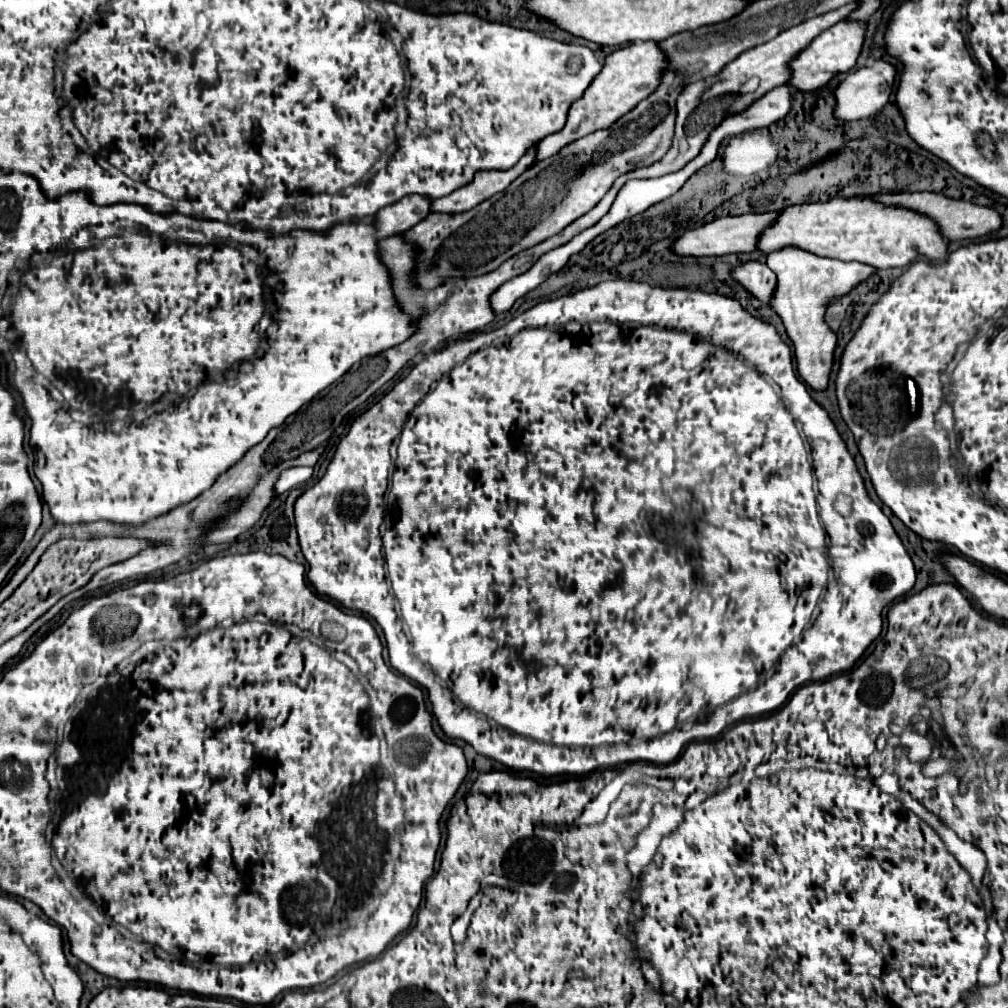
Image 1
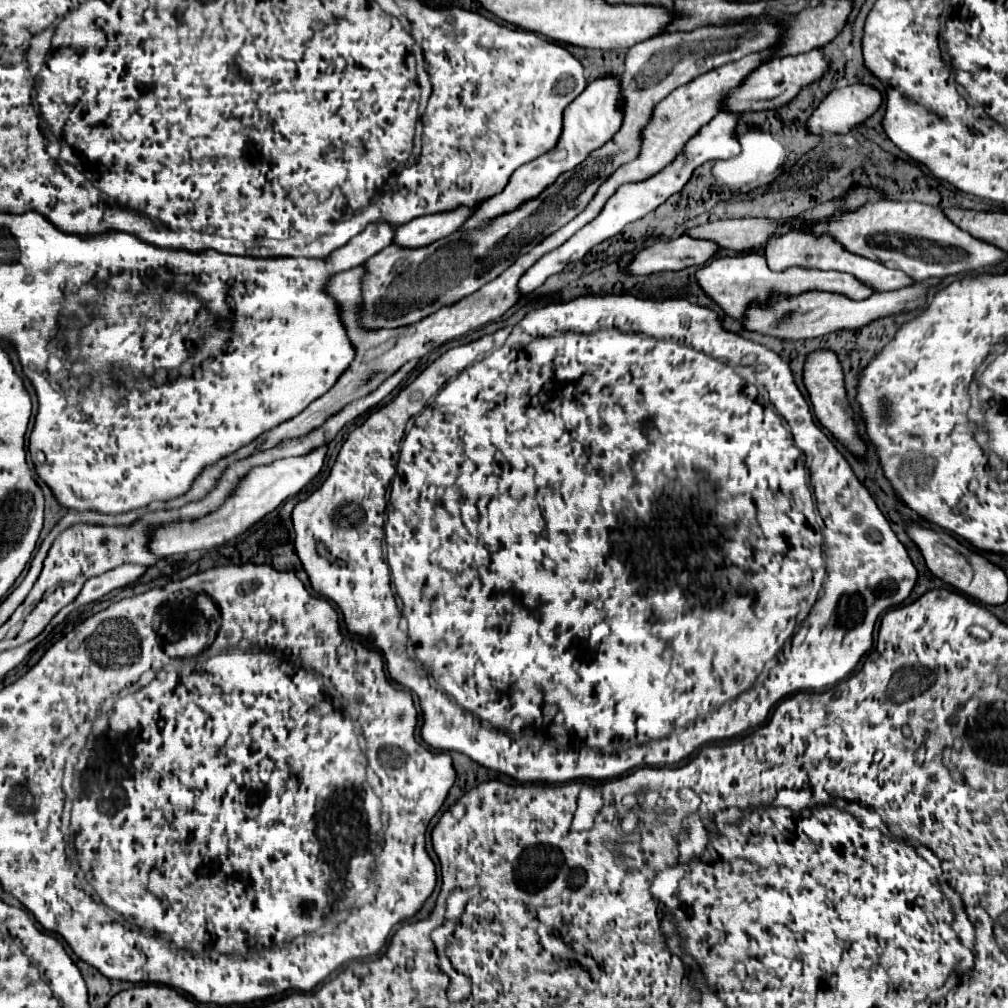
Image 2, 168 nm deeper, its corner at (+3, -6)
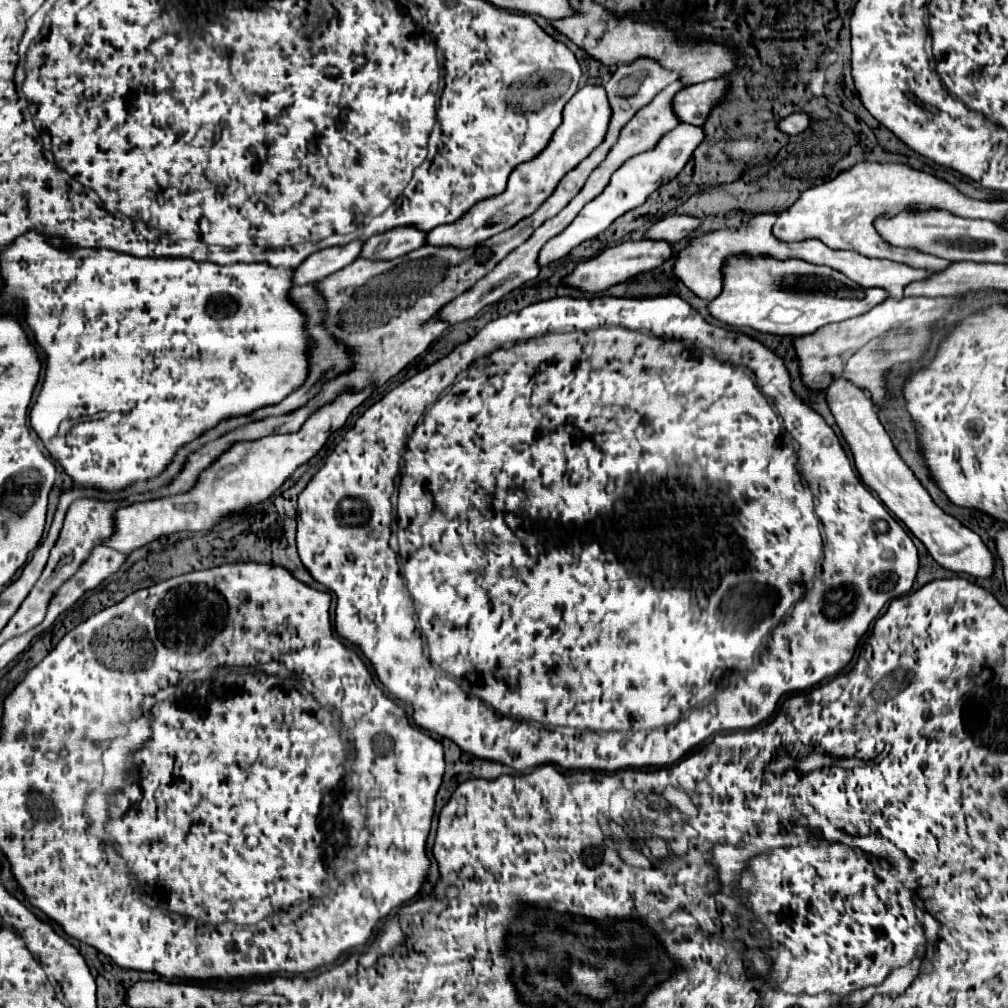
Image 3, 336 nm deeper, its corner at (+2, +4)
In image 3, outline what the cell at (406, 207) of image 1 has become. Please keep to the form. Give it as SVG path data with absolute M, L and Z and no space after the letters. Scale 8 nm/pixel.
M353 240L345 246L331 246L323 248L315 254L311 254L297 270L295 270L295 284L309 284L309 282L319 282L327 278L331 272L341 270L343 266L351 264L359 254L361 254L363 242Z

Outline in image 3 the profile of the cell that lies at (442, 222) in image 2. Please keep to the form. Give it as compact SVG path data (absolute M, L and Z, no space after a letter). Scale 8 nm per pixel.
M399 226L399 228L387 230L383 234L371 236L363 244L361 256L393 260L395 256L405 256L407 252L421 248L425 244L425 240L427 240L427 232L423 232L415 226Z

